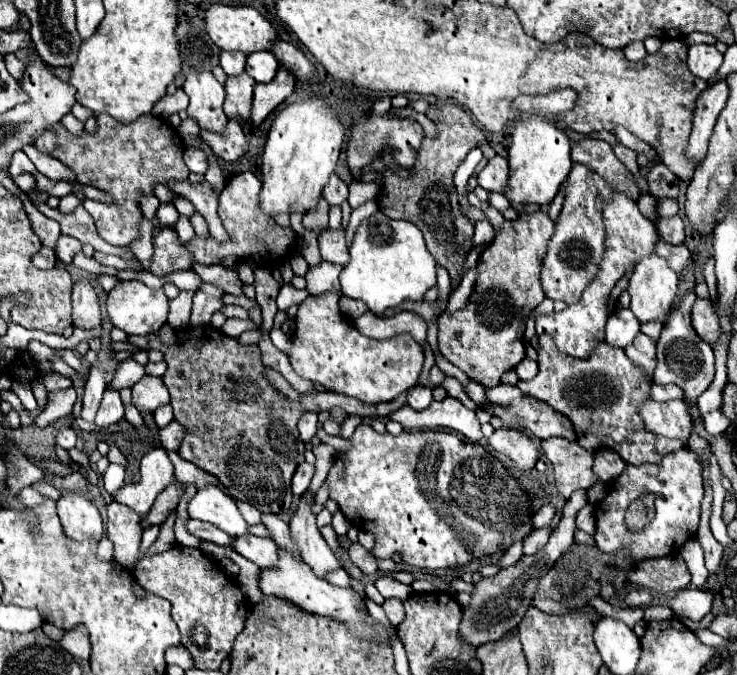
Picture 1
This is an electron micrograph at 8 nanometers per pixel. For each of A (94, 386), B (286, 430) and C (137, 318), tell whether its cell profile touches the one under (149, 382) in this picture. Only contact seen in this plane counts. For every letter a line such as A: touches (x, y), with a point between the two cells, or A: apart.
A: apart
B: touches (166, 389)
C: apart

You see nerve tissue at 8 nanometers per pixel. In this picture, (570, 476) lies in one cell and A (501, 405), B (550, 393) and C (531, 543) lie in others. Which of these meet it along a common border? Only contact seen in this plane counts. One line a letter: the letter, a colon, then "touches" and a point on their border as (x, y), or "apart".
A: touches (558, 436)
B: touches (584, 448)
C: apart

